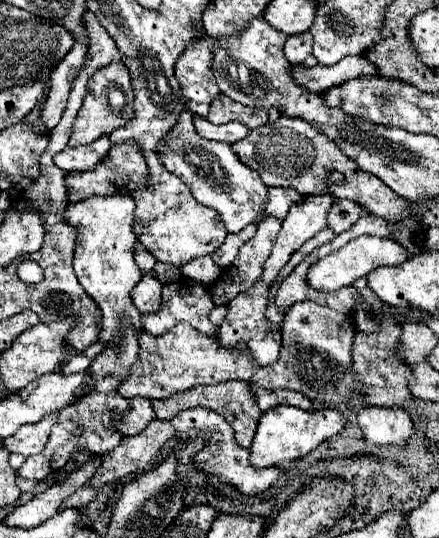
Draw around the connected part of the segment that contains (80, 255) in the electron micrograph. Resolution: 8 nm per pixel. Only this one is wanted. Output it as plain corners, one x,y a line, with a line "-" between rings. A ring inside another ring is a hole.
94,195
92,199
82,199
80,203
68,203
64,211
64,221
68,221
76,229
74,271
80,285
102,309
100,341
106,343
106,349
94,359
88,369
96,379
98,393
116,391
124,377
130,375
132,363
138,359
140,311
130,299
130,291
142,279
142,271
134,261
134,209
136,205
130,195

